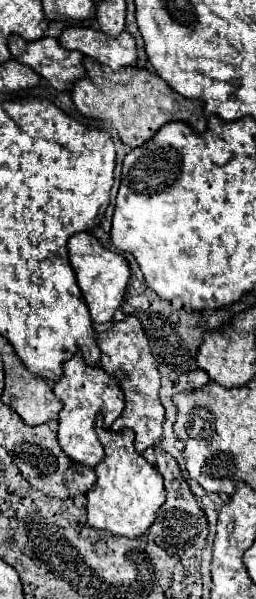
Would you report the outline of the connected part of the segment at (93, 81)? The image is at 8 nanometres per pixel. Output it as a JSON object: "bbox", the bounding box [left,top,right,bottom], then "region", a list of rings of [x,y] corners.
{"bbox":[72,57,206,149],"region":[[[84,57],[86,77],[74,81],[72,101],[84,117],[102,121],[118,131],[122,143],[130,149],[146,143],[164,123],[168,121],[186,121],[198,133],[206,131],[204,107],[200,101],[186,99],[176,93],[162,77],[148,69],[124,67],[120,71],[110,71],[106,65]]]}

